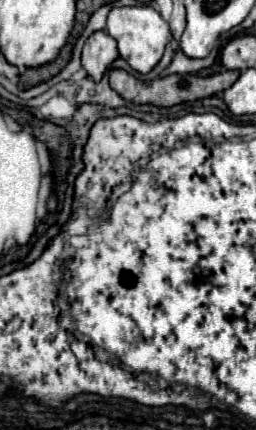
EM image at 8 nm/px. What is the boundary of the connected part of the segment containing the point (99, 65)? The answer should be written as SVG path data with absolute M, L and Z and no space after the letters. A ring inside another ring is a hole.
M96 31L94 35L88 37L82 49L82 67L94 81L100 81L104 71L116 57L118 57L116 41L106 31Z

